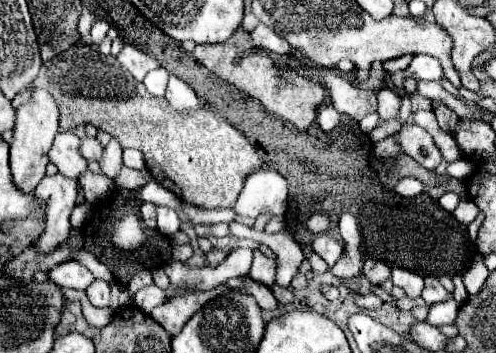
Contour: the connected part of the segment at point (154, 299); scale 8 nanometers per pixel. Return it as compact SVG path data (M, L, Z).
M155 283L149 285L149 287L145 287L145 289L139 289L135 293L135 305L141 311L145 311L145 313L151 313L151 309L157 307L157 305L161 305L165 299L167 299L165 291L161 291Z

